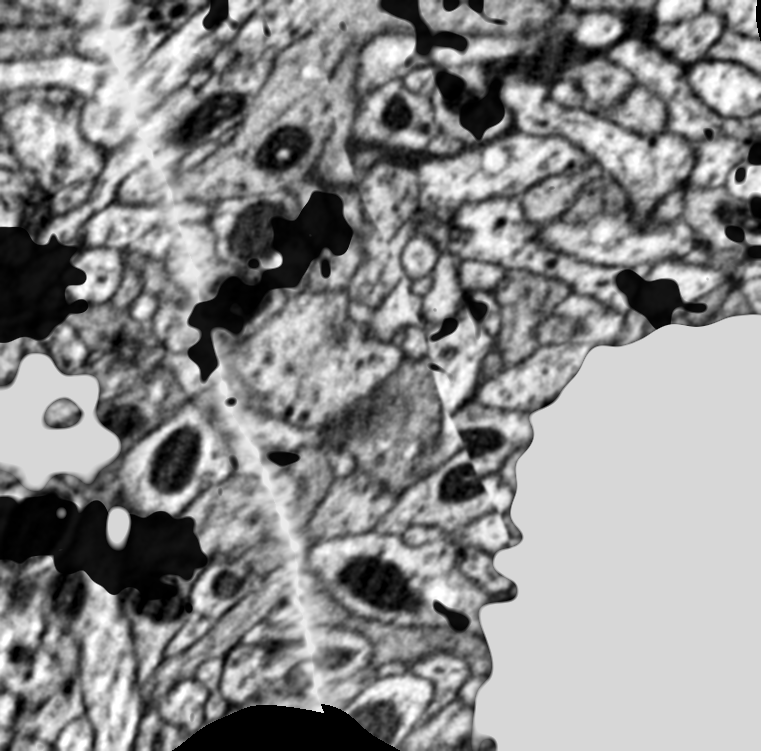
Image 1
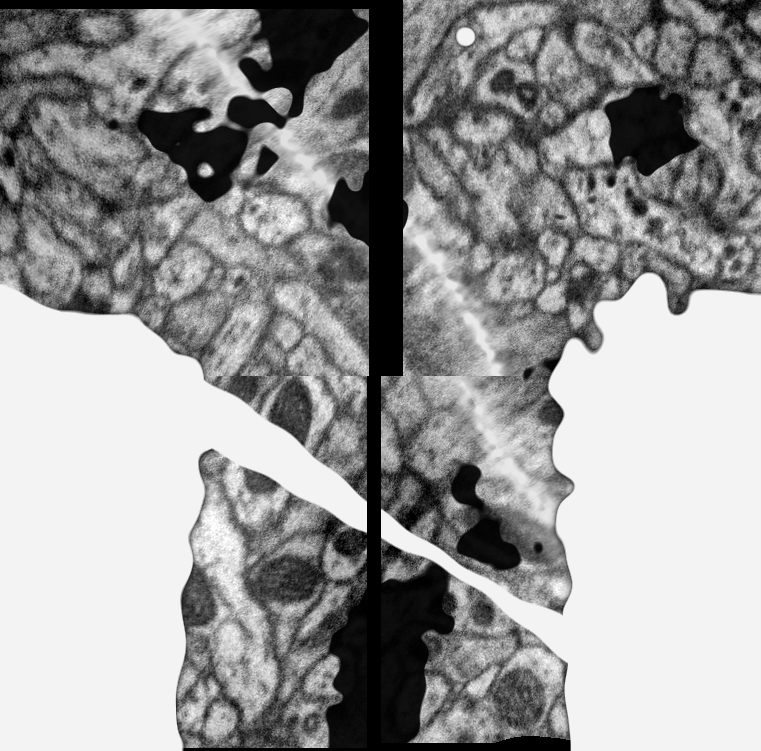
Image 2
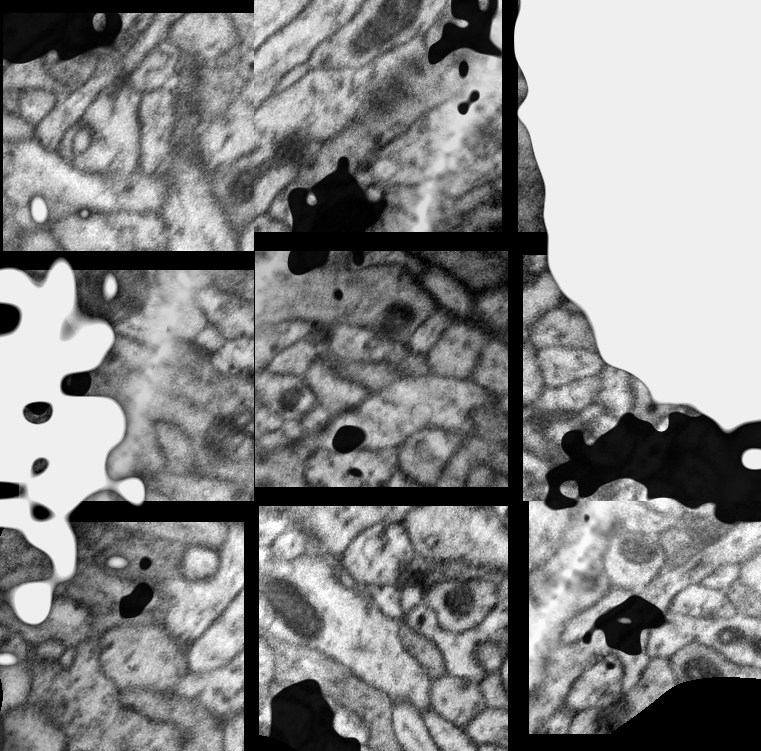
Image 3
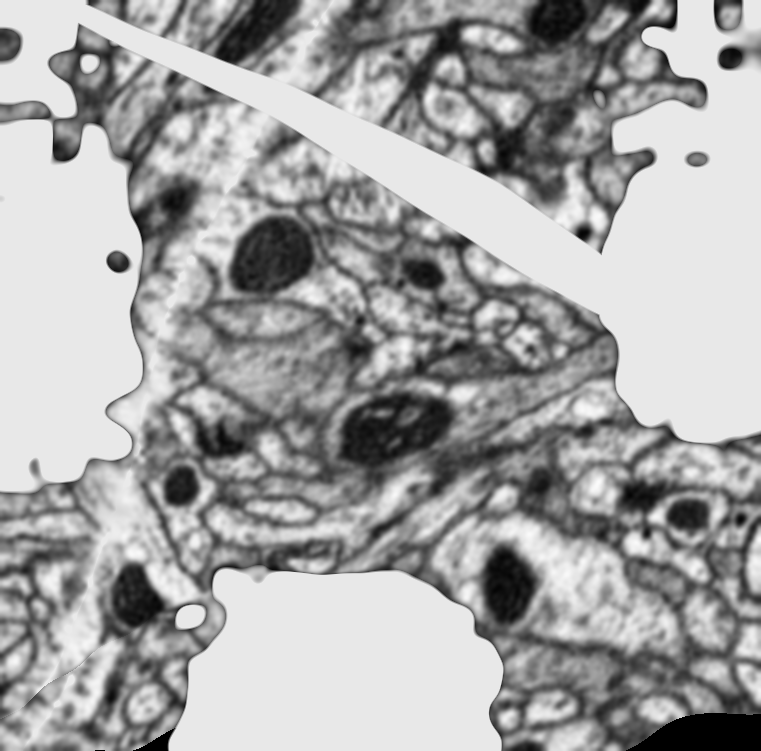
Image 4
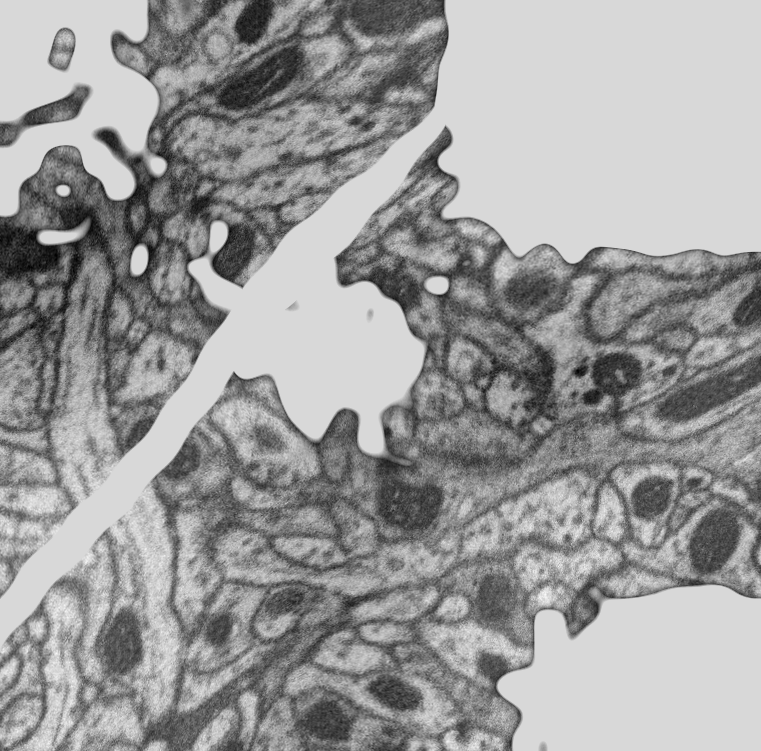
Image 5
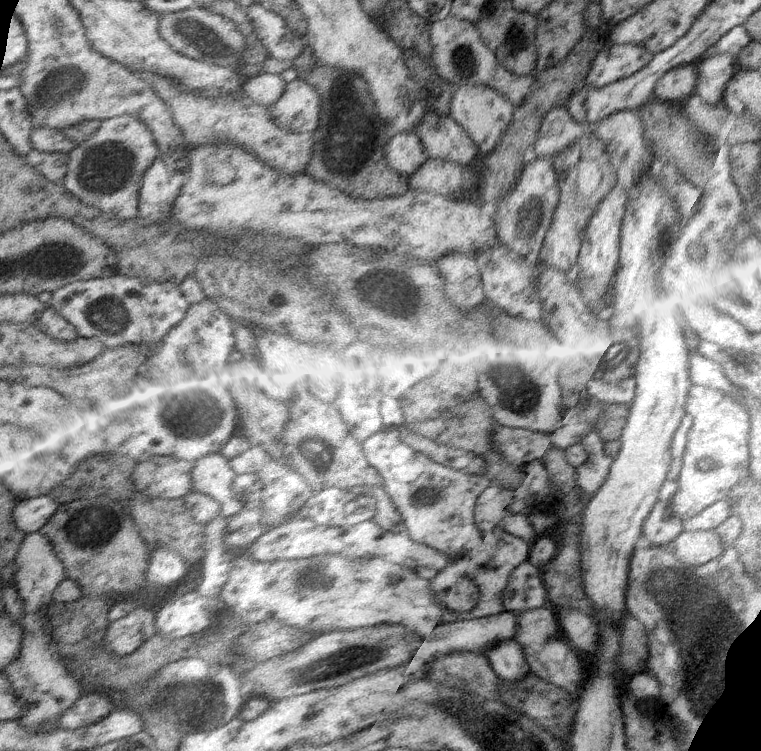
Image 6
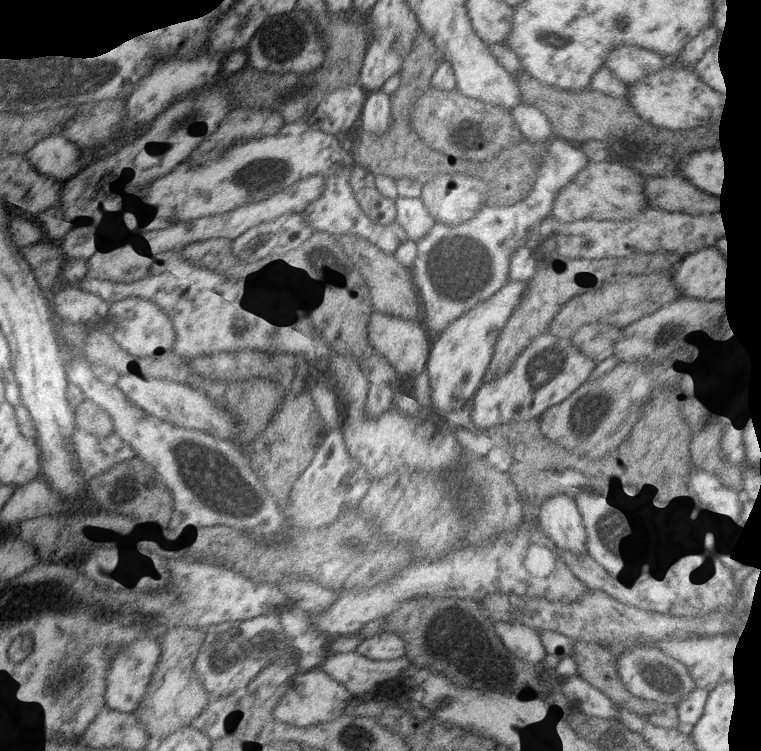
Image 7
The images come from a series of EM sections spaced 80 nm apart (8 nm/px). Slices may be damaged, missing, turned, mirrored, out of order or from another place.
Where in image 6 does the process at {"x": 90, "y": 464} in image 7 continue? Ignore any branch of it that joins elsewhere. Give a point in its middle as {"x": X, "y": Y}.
{"x": 621, "y": 392}

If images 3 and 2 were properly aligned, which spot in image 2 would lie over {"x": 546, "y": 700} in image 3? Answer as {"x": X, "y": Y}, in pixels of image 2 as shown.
{"x": 278, "y": 698}

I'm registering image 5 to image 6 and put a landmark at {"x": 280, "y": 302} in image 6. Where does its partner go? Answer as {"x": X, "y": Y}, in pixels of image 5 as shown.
{"x": 473, "y": 453}

